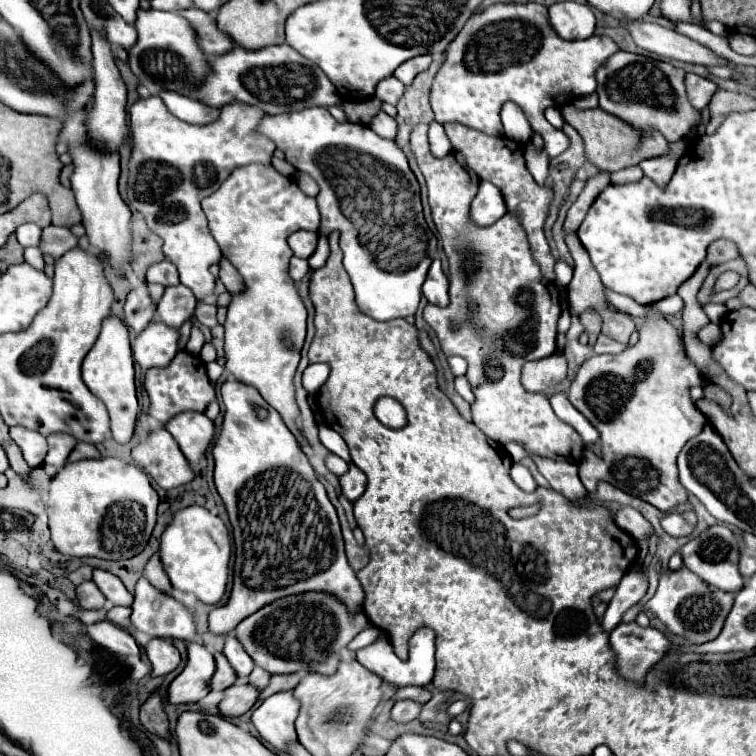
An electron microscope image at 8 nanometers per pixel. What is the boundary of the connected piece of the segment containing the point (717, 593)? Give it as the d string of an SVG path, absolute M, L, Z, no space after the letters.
M683 566L679 570L667 570L661 574L659 588L645 604L645 610L653 612L653 616L657 616L673 634L683 636L693 644L705 644L715 640L723 630L725 618L733 608L733 598L735 596L731 592L711 588L697 574Z

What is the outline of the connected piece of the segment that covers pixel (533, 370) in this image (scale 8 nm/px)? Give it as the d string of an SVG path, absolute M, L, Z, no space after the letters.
M555 352L549 358L527 362L523 366L523 386L529 392L543 392L553 396L563 388L563 380L567 376L567 360L563 352Z

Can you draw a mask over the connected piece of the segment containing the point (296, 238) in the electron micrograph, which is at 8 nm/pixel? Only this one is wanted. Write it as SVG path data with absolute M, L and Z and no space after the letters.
M295 232L289 236L289 246L293 250L295 256L299 258L309 258L313 254L313 250L317 248L317 234L315 232Z

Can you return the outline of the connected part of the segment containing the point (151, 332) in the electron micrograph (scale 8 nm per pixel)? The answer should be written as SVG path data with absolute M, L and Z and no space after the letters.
M151 322L131 344L135 362L143 370L167 366L177 354L177 340L179 330L169 330L163 322Z

